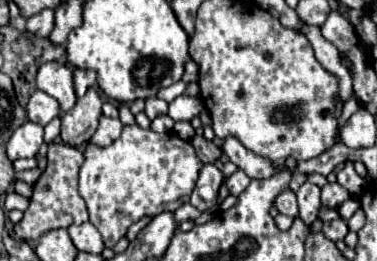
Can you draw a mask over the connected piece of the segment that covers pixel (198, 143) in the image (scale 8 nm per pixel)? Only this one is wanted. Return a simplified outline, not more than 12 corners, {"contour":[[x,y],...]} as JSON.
{"contour":[[205,136],[191,140],[199,160],[215,162],[221,158],[221,148]]}

